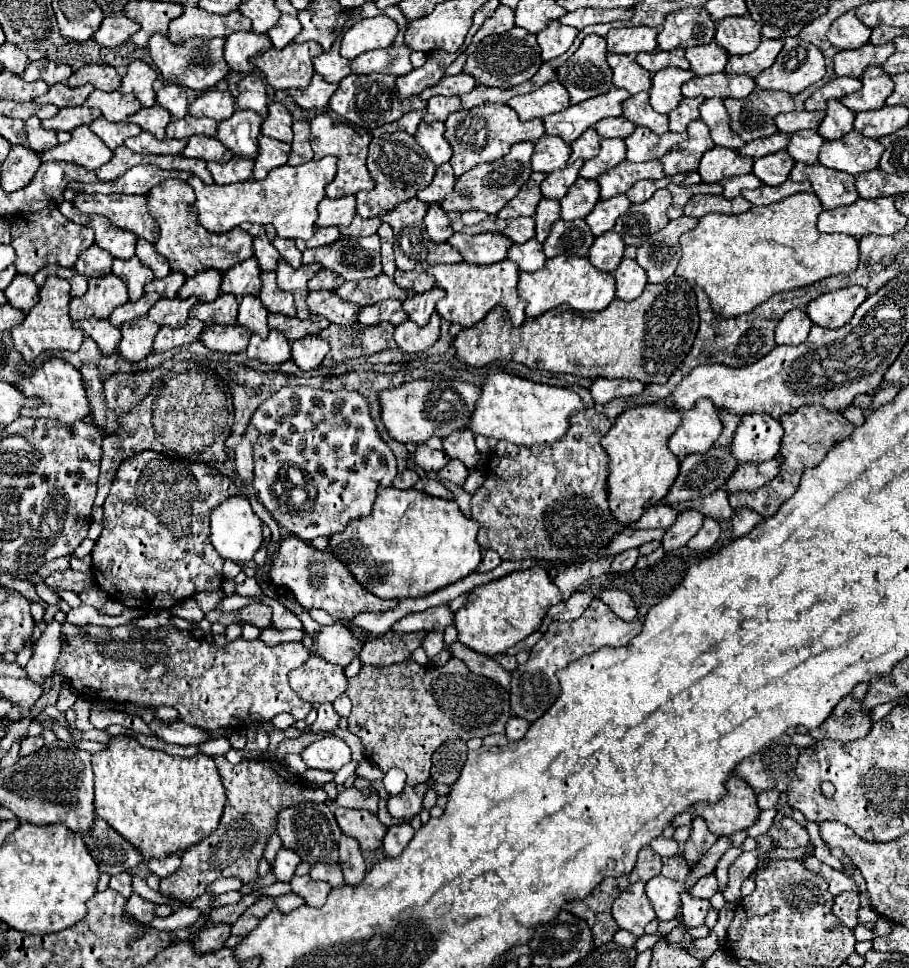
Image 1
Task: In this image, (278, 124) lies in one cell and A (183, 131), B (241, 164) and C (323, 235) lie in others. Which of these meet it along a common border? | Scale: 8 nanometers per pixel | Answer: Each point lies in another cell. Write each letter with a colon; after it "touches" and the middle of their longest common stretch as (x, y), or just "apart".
A: apart
B: apart
C: apart

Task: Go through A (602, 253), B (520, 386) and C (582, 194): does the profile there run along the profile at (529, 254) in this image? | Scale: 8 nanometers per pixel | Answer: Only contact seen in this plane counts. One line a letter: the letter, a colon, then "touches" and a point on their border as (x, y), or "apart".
A: apart
B: apart
C: apart

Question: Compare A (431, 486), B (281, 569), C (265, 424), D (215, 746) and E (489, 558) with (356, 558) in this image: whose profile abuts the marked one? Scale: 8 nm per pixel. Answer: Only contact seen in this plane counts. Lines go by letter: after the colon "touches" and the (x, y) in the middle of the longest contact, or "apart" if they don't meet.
A: touches (432, 495)
B: touches (356, 578)
C: touches (364, 516)
D: apart
E: touches (480, 560)

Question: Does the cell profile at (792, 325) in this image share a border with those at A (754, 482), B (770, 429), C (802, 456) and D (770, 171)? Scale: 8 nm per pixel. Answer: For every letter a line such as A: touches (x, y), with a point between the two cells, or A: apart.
A: apart
B: apart
C: apart
D: apart

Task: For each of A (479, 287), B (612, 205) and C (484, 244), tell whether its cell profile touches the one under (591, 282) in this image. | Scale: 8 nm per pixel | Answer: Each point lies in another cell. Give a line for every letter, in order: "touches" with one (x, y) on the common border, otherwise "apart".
A: touches (520, 296)
B: apart
C: apart

